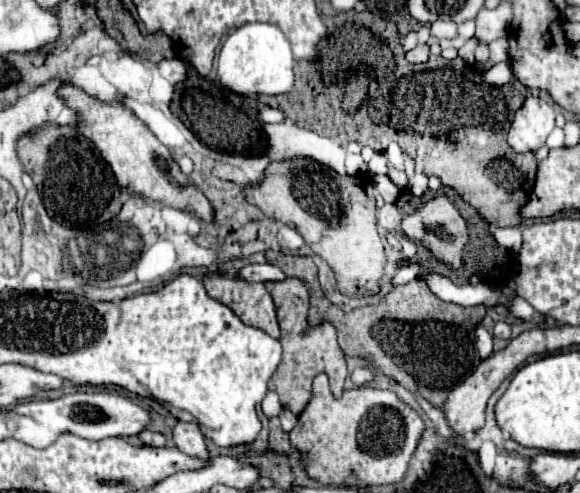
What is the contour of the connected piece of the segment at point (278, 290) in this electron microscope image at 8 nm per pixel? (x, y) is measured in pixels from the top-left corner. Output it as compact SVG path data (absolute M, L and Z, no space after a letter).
M285 279L283 283L265 283L269 295L273 297L279 327L281 327L281 345L283 359L269 381L269 389L275 391L281 399L281 405L299 417L305 405L311 401L311 381L315 375L325 373L329 377L329 385L335 397L341 397L343 383L347 377L345 355L337 343L337 331L331 323L323 323L317 327L307 325L307 309L309 309L309 293L307 287L299 279Z

